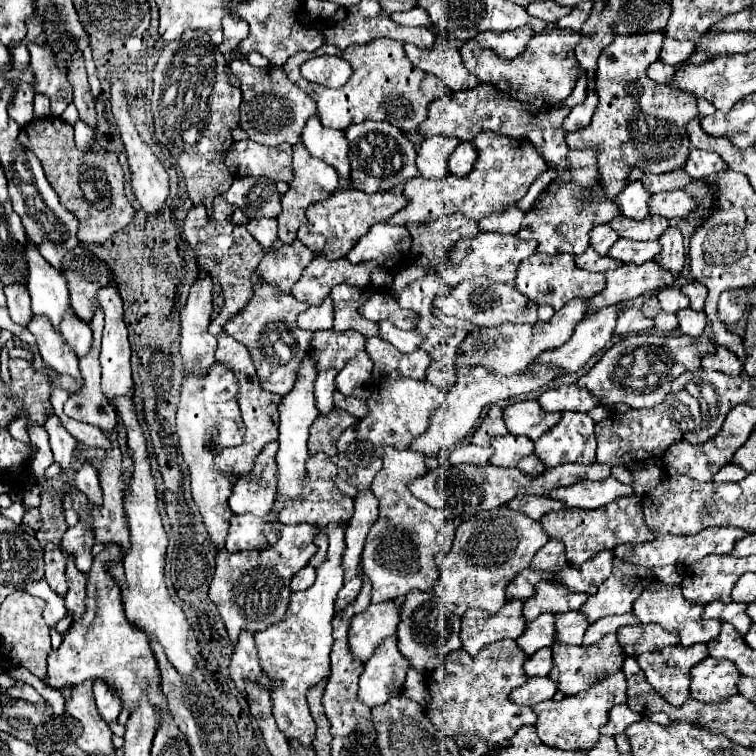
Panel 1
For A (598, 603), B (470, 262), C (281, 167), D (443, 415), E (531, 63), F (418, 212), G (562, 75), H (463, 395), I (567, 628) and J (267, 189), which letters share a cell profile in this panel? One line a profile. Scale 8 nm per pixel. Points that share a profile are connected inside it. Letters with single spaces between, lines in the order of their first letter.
A
B
C
D H
E G
F
I
J

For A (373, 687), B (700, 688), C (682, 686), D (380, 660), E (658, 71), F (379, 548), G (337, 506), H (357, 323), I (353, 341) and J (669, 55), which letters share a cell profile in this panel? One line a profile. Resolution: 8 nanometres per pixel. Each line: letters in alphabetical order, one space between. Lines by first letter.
A D
B
C
E
F
G
H
I
J

